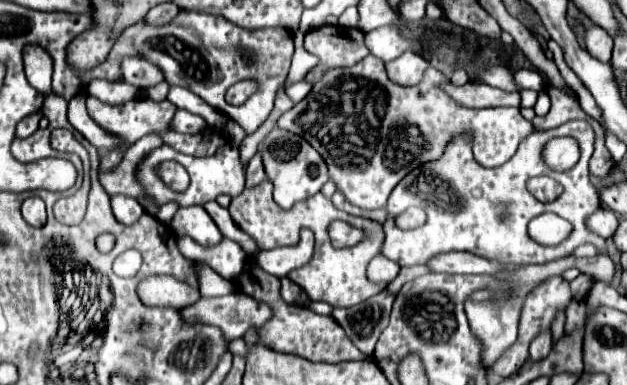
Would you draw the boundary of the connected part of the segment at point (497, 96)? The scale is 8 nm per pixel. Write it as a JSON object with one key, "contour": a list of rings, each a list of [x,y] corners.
{"contour":[[[468,81],[462,87],[448,83],[446,93],[452,93],[456,101],[462,101],[468,107],[520,107],[520,93],[502,91],[490,85],[480,85],[476,81]]]}

